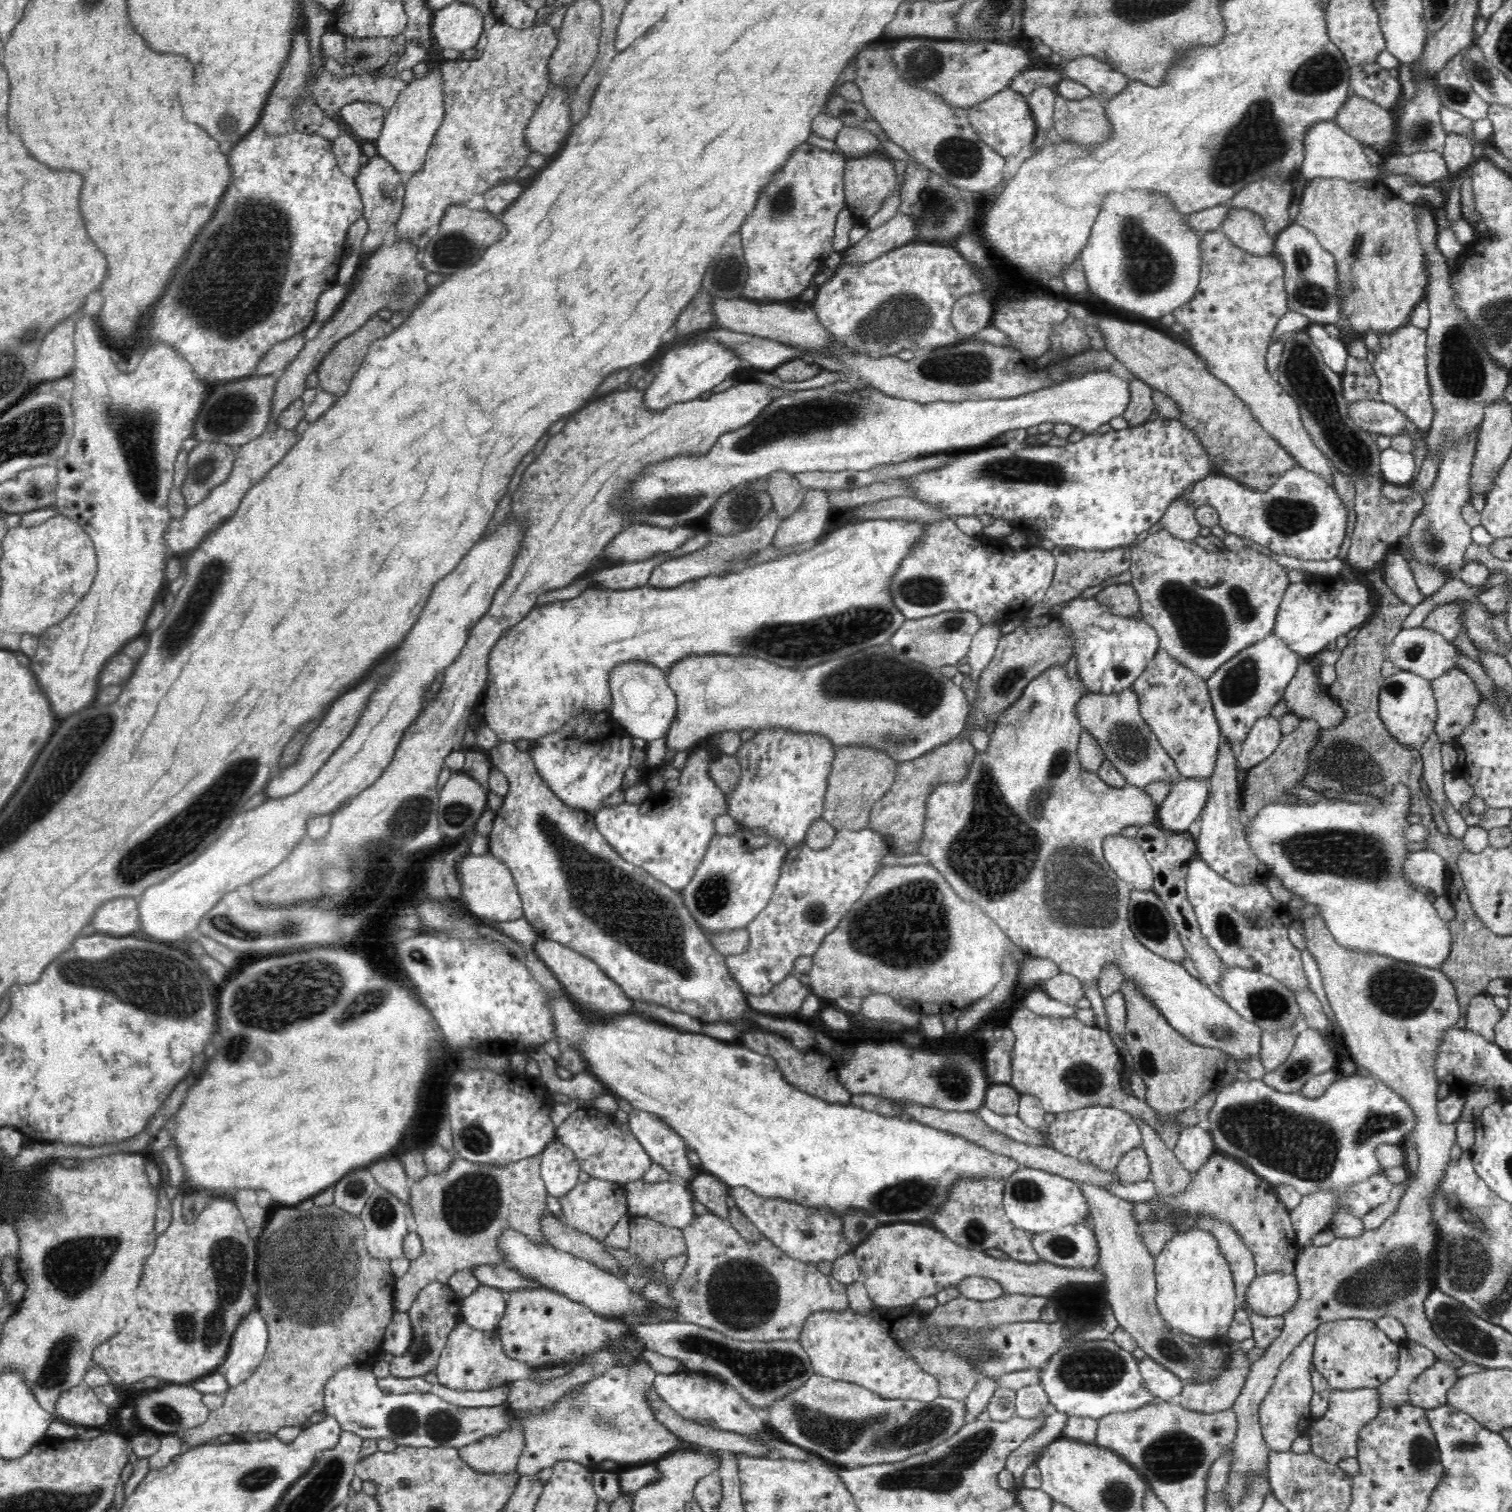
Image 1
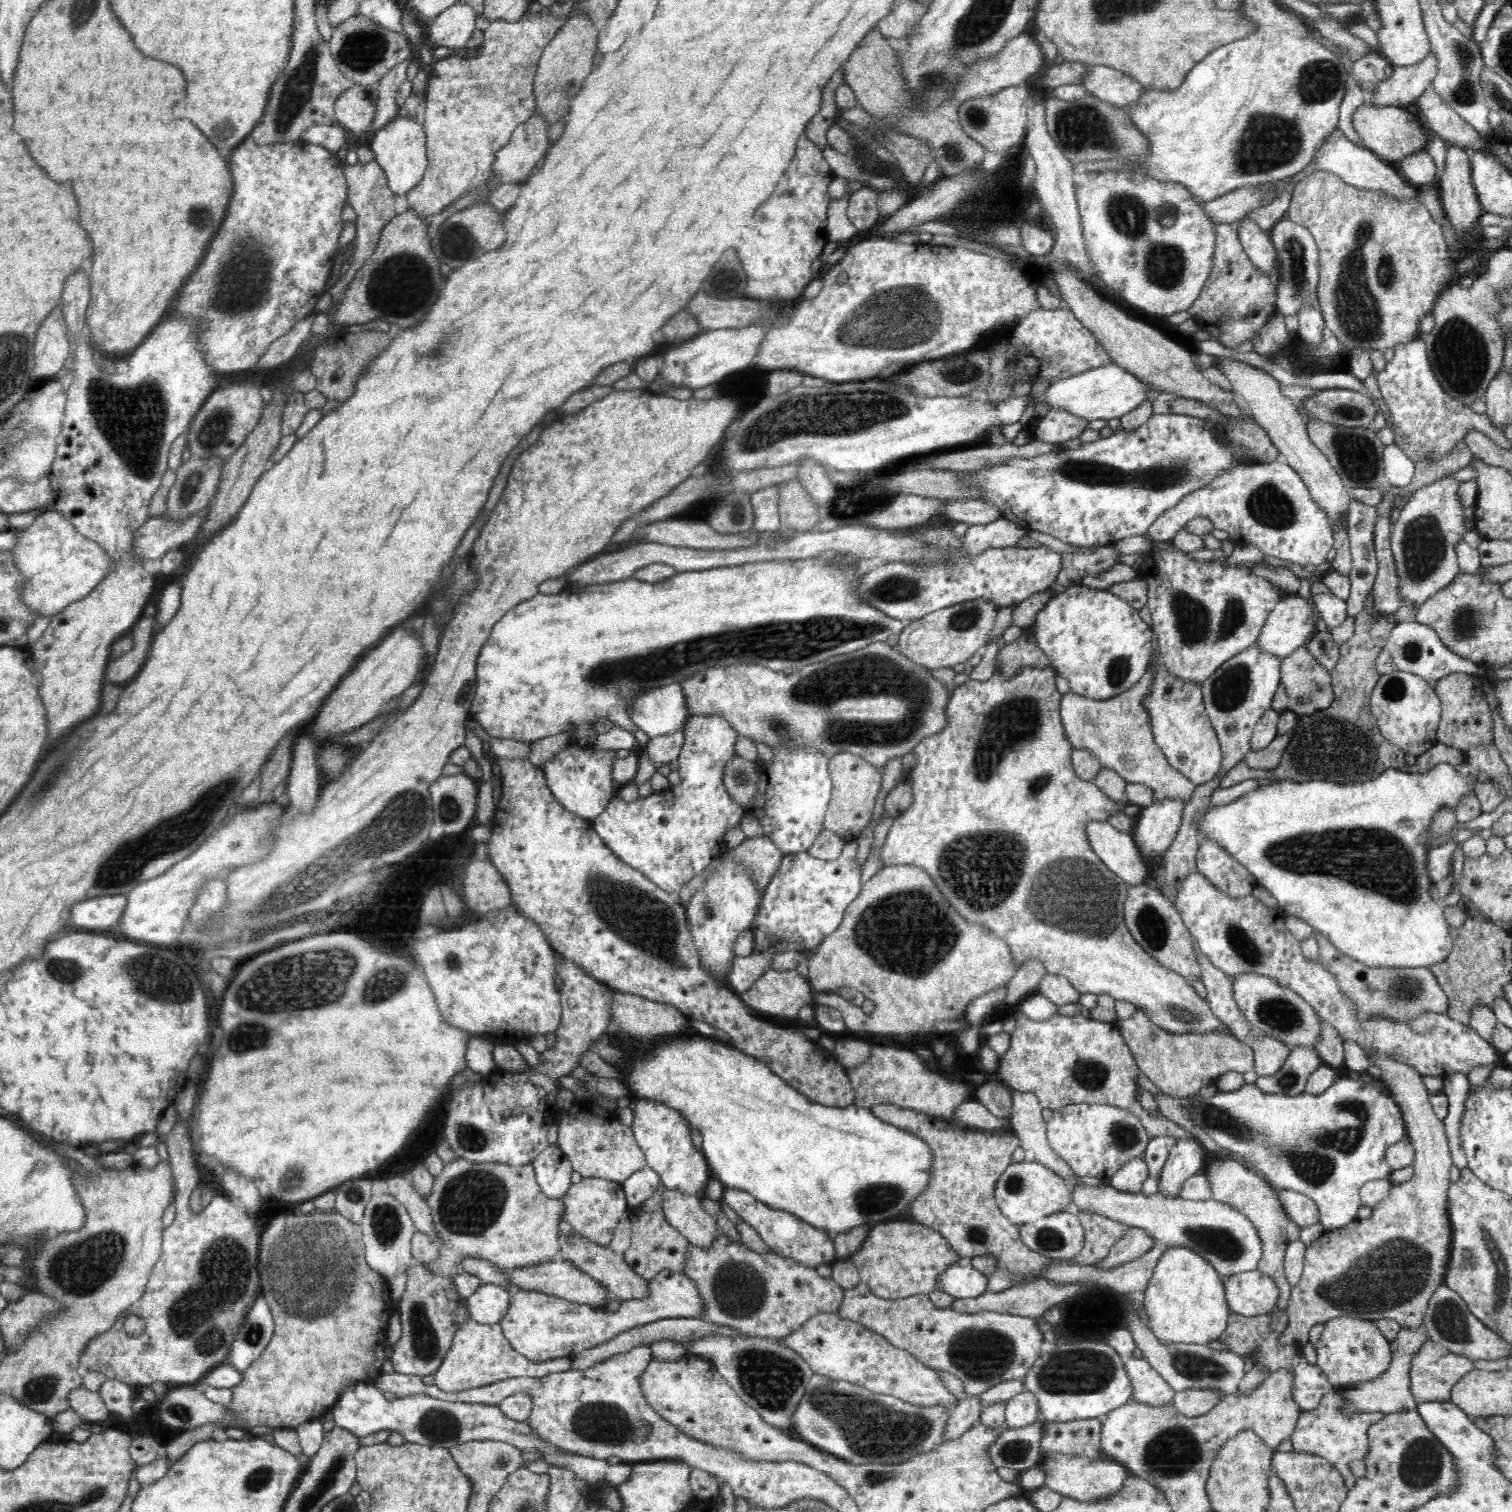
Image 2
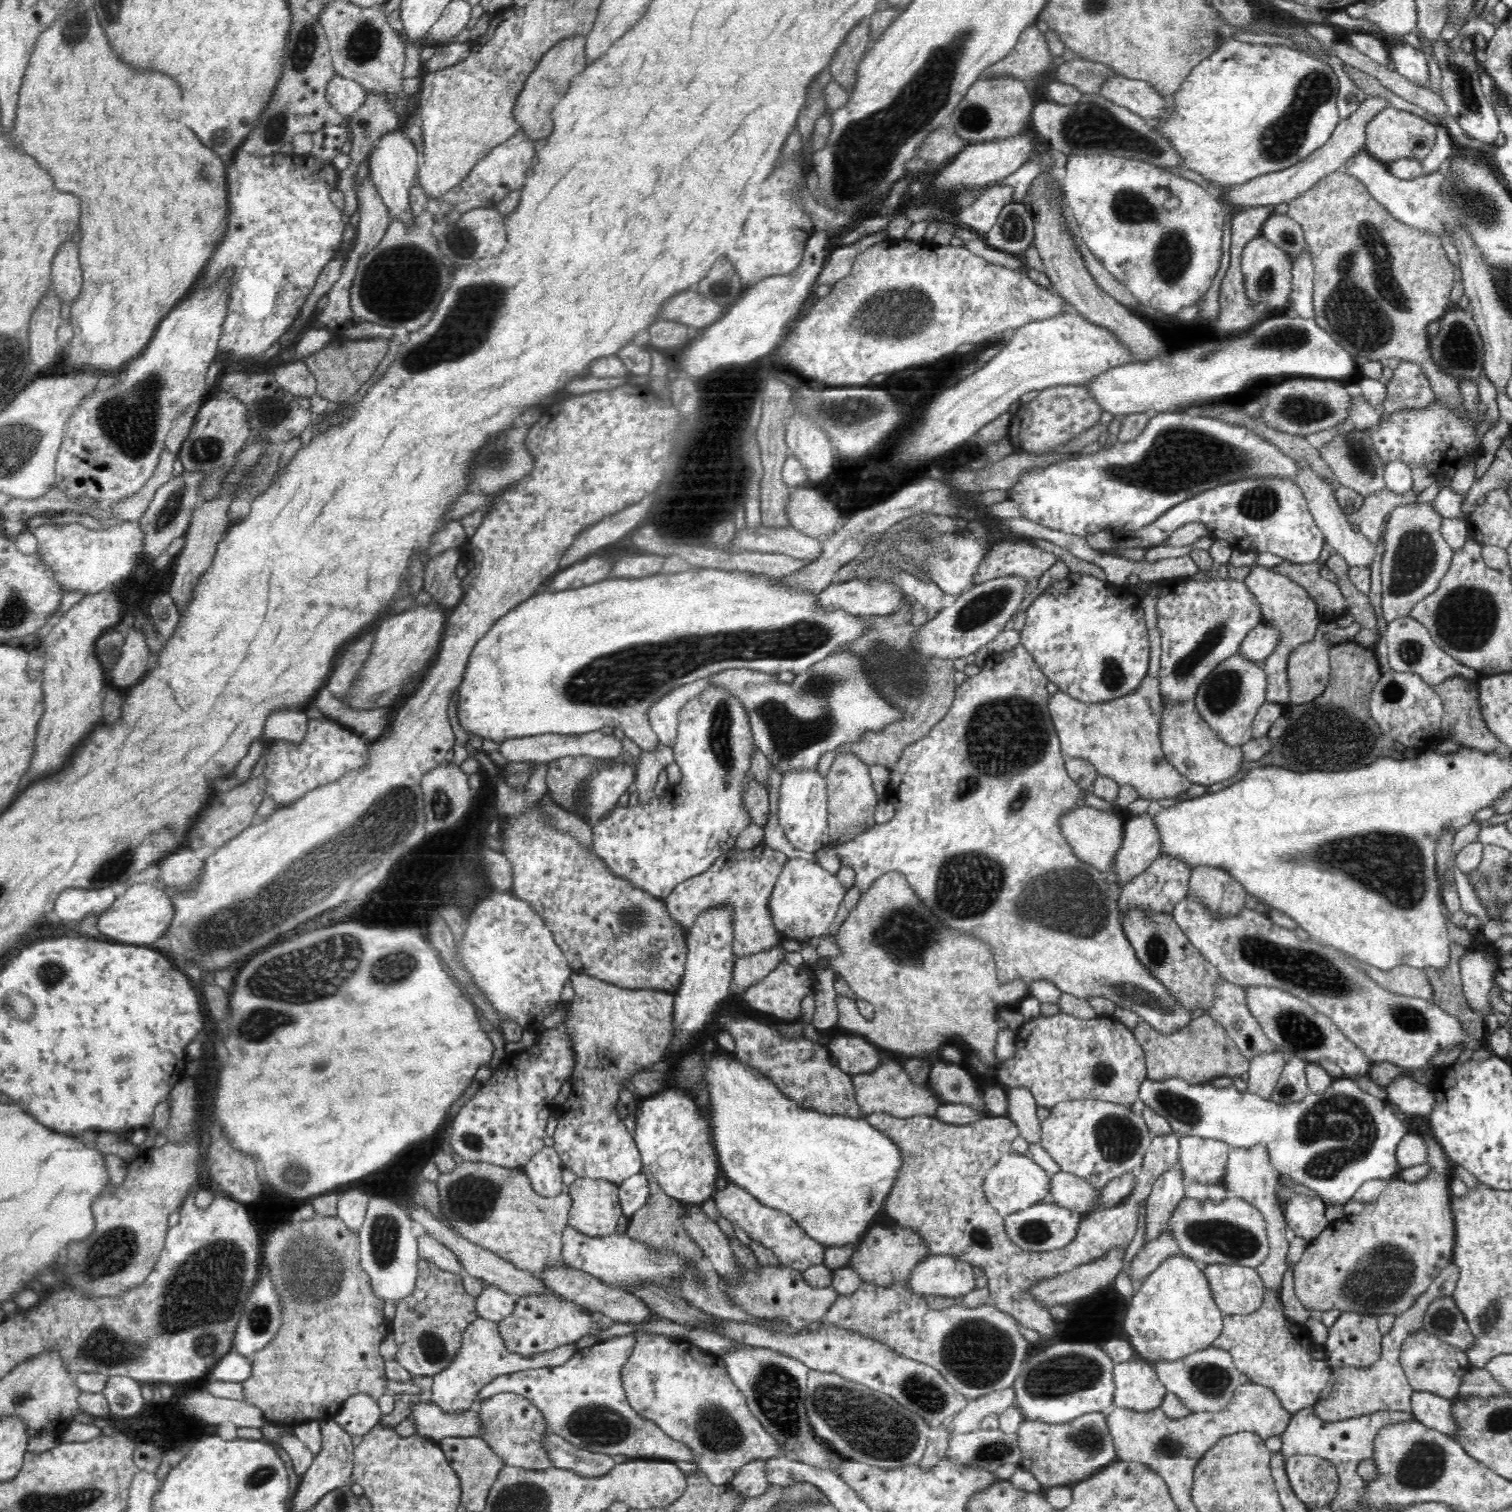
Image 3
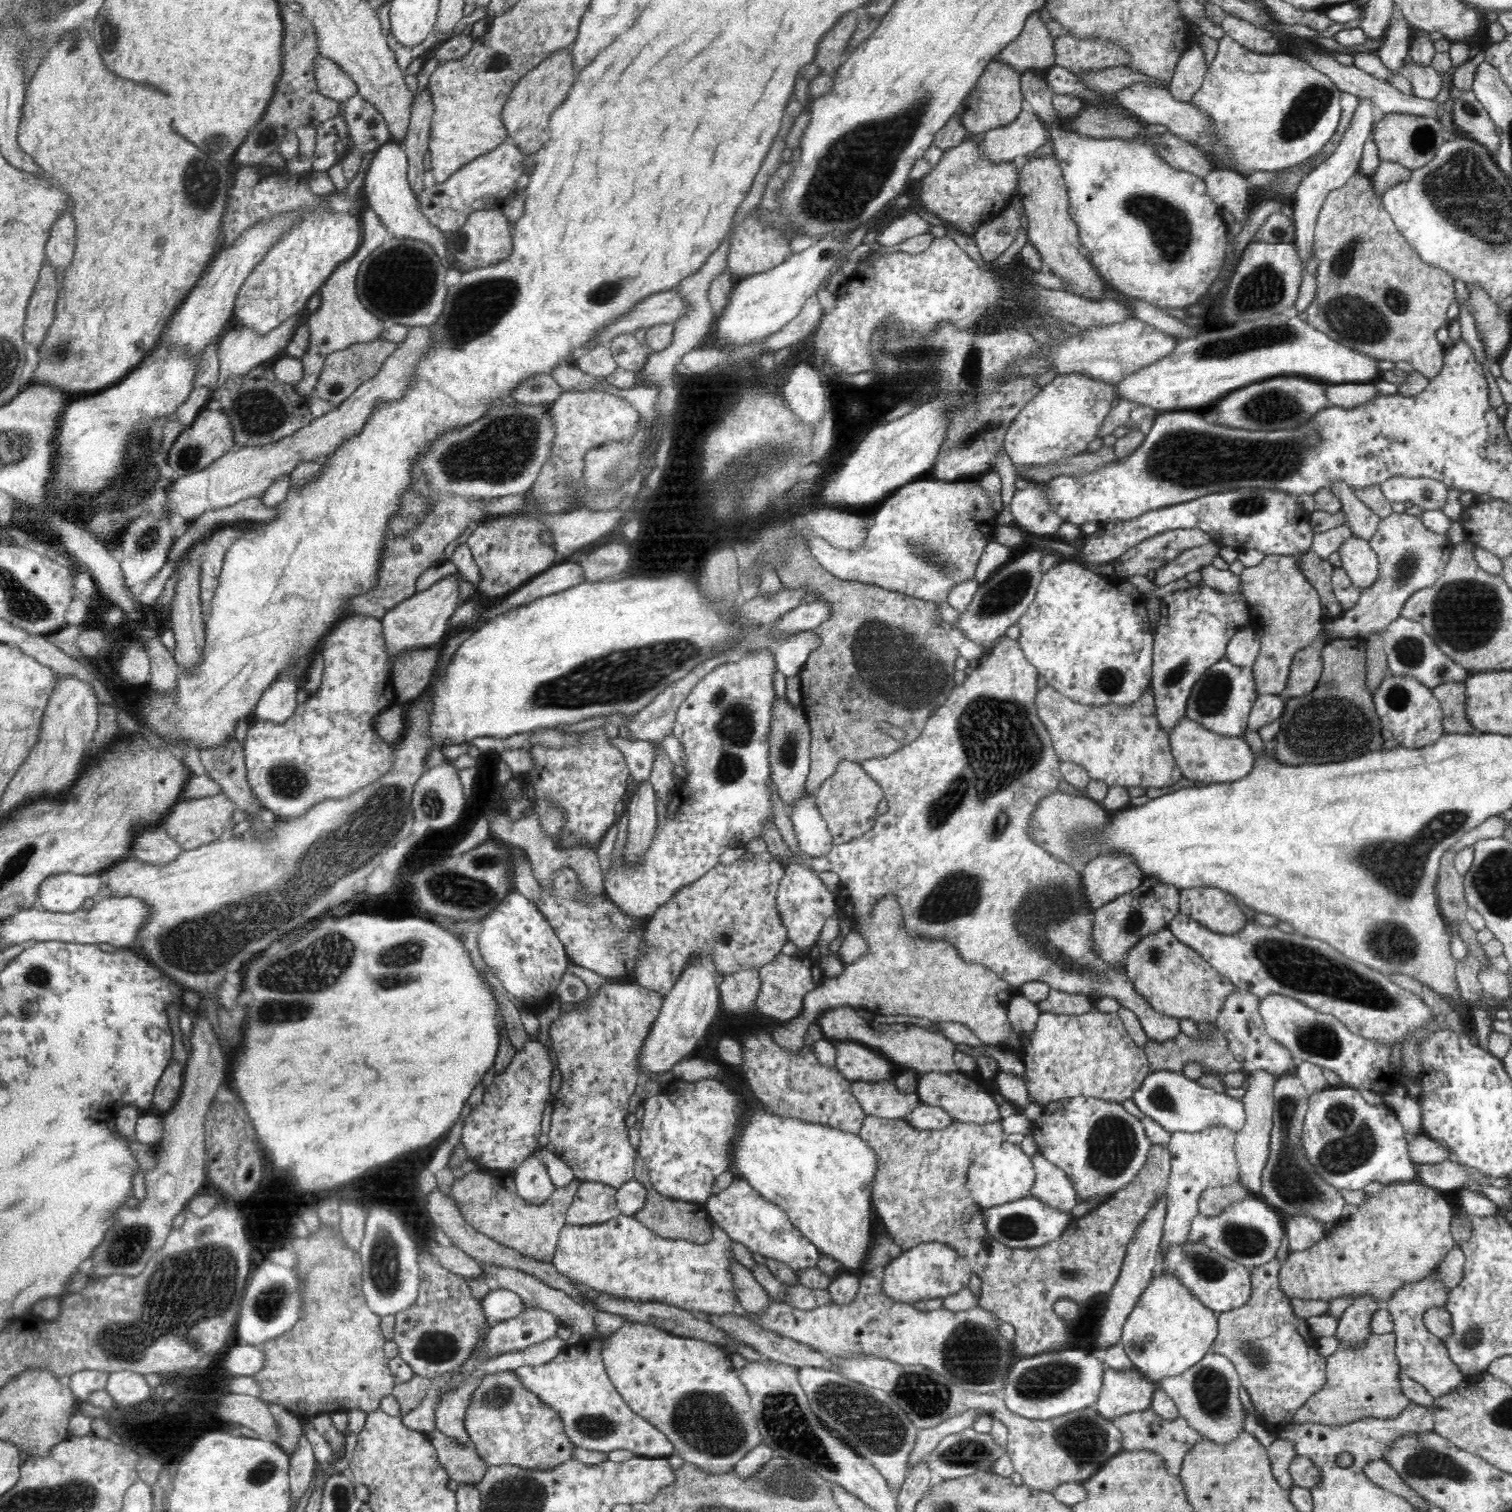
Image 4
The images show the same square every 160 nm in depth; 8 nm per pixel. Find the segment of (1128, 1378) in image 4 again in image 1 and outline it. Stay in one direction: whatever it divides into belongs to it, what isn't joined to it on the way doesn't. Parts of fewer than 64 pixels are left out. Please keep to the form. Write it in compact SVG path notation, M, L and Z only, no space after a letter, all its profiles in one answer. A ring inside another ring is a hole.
M1148 1356L1140 1360L1138 1364L1142 1379L1150 1395L1154 1395L1157 1401L1175 1401L1181 1394L1184 1383L1160 1364Z

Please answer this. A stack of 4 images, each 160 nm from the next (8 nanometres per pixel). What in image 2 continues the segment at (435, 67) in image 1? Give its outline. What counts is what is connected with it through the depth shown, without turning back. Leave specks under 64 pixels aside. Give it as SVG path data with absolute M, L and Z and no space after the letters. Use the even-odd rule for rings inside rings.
M401 113L384 128L378 130L374 134L373 140L368 144L374 153L375 161L386 174L388 189L394 195L406 195L422 180L428 166L425 142L423 124L418 123L416 117L412 118L407 116L407 113Z

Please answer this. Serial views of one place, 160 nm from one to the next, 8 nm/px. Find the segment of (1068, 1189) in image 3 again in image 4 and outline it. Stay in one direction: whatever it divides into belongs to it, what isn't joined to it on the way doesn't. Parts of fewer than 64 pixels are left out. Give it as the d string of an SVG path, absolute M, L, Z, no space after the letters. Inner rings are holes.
M1042 1155L1031 1156L1031 1161L1035 1177L1029 1196L1062 1212L1071 1212L1079 1202L1068 1175Z

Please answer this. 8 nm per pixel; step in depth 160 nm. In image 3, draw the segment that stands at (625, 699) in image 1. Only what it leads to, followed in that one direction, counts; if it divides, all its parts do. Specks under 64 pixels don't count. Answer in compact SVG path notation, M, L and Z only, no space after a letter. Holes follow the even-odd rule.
M710 676L678 686L650 706L648 719L650 719L651 727L657 734L657 739L664 746L674 748L677 743L678 713L680 709L691 698L698 696L707 687L708 682L710 682Z

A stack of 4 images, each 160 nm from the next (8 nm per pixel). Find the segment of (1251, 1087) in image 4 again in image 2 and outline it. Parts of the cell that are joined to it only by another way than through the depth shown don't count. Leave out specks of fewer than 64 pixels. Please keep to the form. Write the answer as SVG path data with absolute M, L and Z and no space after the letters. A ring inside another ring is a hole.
M1265 1035L1263 1039L1253 1041L1251 1047L1254 1053L1253 1070L1259 1077L1276 1074L1293 1049L1282 1041ZM1218 1158L1217 1161L1210 1161L1202 1172L1210 1181L1212 1199L1242 1211L1242 1214L1246 1215L1252 1221L1252 1225L1256 1227L1256 1231L1260 1235L1260 1241L1262 1241L1263 1250L1257 1269L1265 1275L1271 1276L1276 1281L1279 1292L1276 1309L1278 1313L1284 1313L1288 1306L1292 1288L1287 1281L1285 1270L1283 1269L1285 1252L1290 1242L1286 1235L1289 1217L1284 1212L1282 1203L1277 1195L1277 1189L1270 1182L1264 1181L1264 1179L1250 1171L1245 1165L1233 1159Z

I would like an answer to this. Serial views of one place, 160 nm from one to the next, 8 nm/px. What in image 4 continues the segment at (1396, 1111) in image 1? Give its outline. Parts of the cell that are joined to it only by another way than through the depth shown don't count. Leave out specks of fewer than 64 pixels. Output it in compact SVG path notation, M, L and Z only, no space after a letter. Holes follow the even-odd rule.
M1151 1071L1131 1096L1136 1106L1146 1117L1161 1124L1168 1132L1198 1132L1203 1128L1224 1125L1237 1133L1244 1126L1246 1115L1243 1102L1225 1092L1214 1092L1204 1088L1195 1080L1176 1071ZM1344 1086L1308 1096L1302 1143L1316 1173L1337 1189L1364 1189L1376 1181L1384 1185L1416 1185L1418 1164L1410 1159L1408 1142L1398 1117L1388 1106L1370 1105L1359 1090Z

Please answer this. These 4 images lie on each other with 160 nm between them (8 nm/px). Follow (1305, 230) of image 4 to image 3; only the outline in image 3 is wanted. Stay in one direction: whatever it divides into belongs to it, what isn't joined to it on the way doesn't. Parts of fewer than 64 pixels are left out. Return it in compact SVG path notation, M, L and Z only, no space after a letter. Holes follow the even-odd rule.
M1306 246L1293 262L1292 292L1288 305L1304 319L1313 318L1314 261Z

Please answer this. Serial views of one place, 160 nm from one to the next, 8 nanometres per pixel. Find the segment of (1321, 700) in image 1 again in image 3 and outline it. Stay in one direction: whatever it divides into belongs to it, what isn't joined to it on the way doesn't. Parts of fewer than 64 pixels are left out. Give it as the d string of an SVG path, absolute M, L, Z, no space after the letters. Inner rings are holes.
M1314 639L1292 650L1288 658L1289 702L1308 704L1320 696L1330 682L1330 645L1326 639Z

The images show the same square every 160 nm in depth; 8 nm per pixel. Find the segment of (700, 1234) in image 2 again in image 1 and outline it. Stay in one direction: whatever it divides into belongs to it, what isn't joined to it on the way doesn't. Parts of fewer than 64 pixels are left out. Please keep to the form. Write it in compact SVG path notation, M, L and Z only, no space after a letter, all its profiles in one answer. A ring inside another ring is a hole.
M641 1179L625 1183L626 1201L630 1215L650 1217L663 1225L686 1228L698 1217L694 1213L694 1198L687 1184L674 1179L648 1184Z

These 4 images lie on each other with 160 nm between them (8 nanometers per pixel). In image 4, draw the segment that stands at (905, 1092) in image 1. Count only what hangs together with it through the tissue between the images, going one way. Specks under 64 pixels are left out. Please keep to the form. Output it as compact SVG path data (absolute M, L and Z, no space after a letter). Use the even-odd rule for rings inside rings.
M894 1079L886 1082L852 1082L851 1091L867 1116L901 1119L922 1103L916 1092L899 1093Z

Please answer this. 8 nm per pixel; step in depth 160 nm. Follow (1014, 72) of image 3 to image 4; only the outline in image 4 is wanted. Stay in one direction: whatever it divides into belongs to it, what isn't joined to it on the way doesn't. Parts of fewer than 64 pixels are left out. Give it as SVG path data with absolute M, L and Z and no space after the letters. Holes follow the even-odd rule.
M1033 11L1026 19L1022 32L1015 38L1014 42L1010 42L1004 45L1004 48L1000 50L993 60L998 62L1004 62L1016 69L1020 74L1024 71L1040 71L1044 68L1050 68L1055 64L1055 40L1052 39L1052 34L1048 31L1048 28L1040 19L1038 11Z

